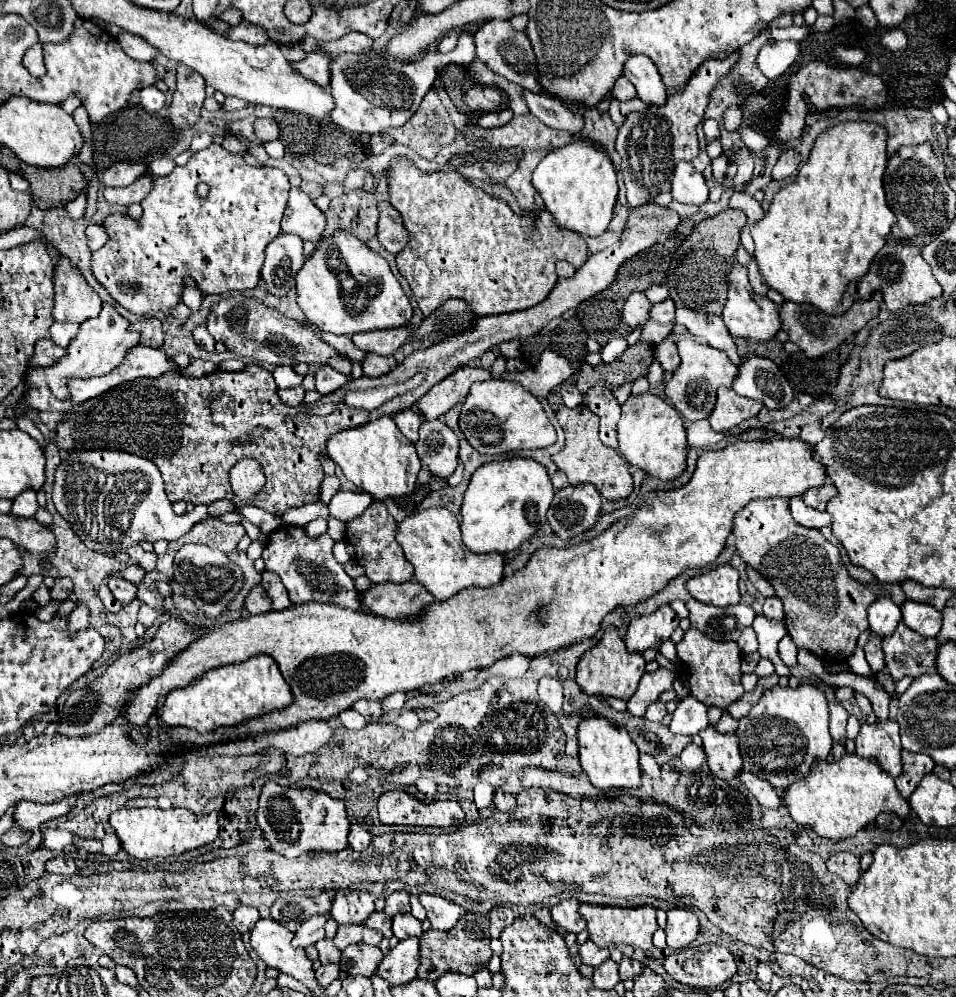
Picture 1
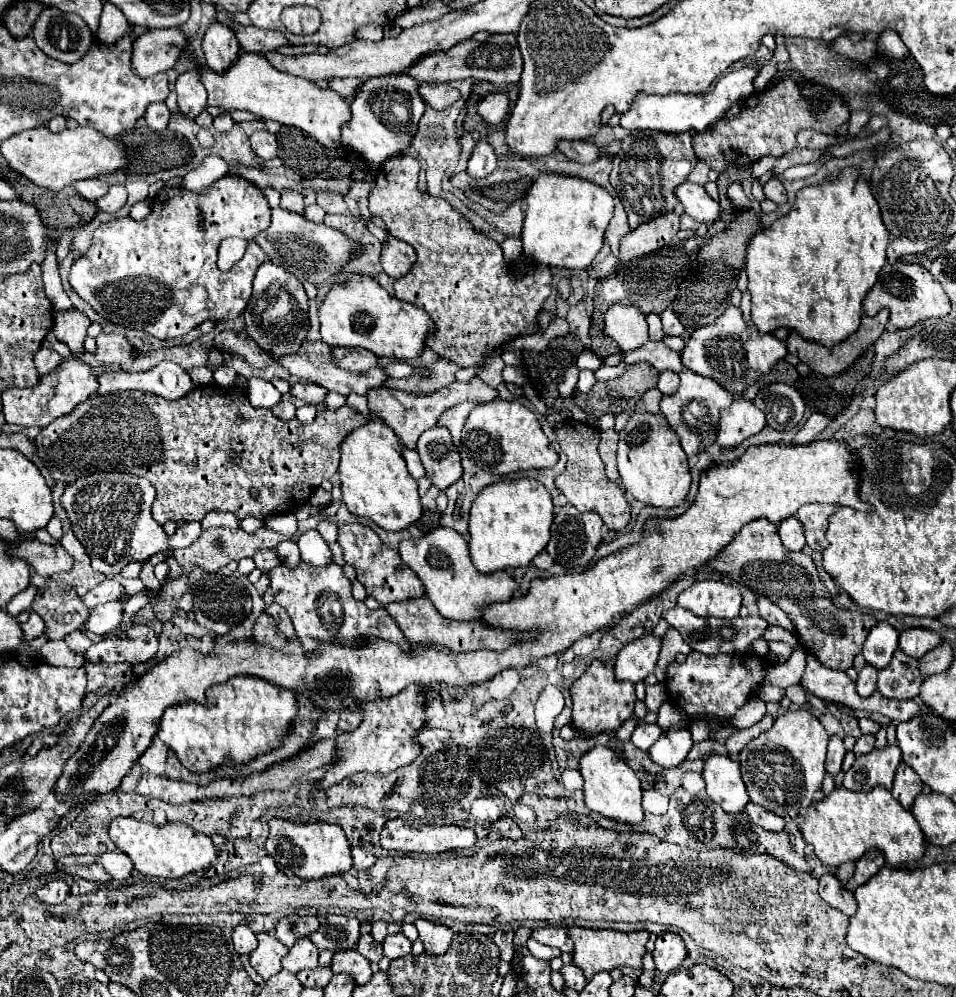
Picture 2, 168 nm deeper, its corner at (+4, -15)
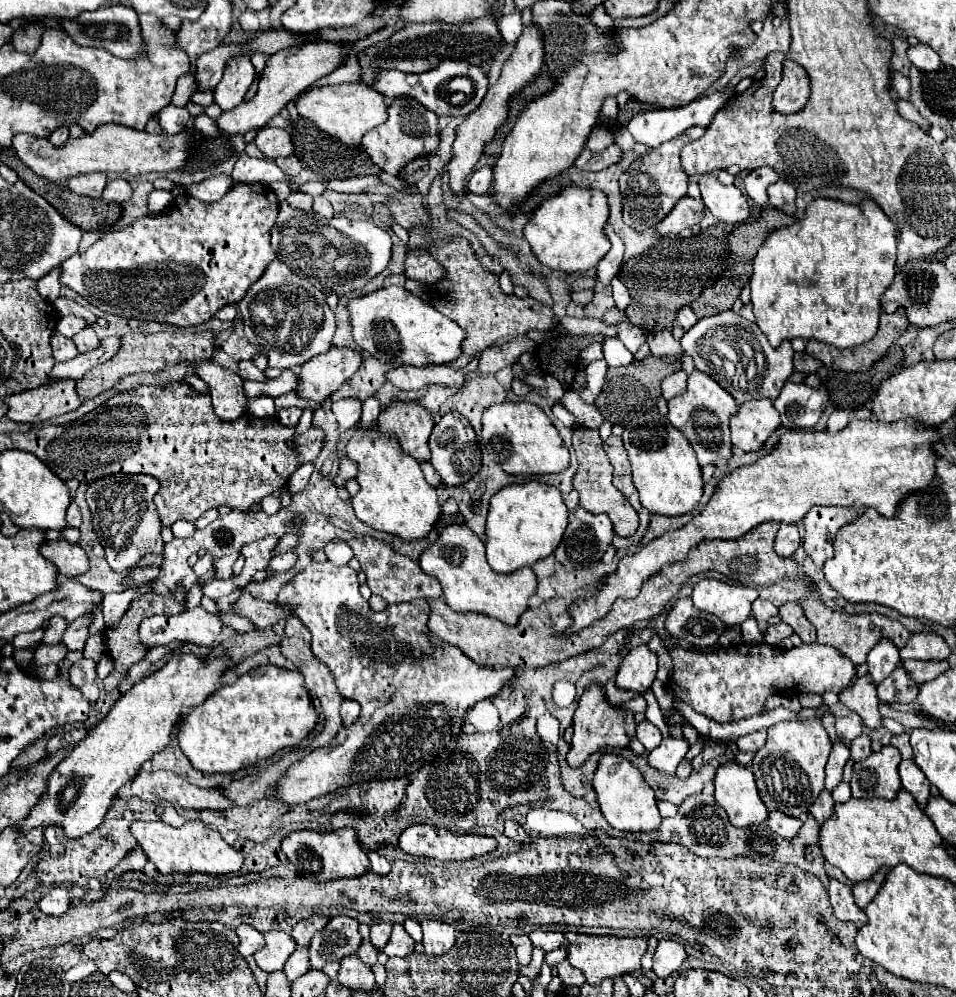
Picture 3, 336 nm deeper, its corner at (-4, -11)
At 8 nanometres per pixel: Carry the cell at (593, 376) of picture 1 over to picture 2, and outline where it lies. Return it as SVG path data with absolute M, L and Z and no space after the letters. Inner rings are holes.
M649 363L627 365L621 377L595 383L589 393L579 393L575 397L575 403L591 415L619 415L623 411L633 413L643 393L657 385L657 379L659 371L655 377L655 367Z

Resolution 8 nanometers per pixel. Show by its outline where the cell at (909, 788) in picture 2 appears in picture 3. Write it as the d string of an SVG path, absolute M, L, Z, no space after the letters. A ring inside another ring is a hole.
M903 761L899 765L899 775L901 775L901 785L905 791L909 791L917 805L925 809L925 803L929 799L929 781L927 777L919 771L919 767L913 761Z

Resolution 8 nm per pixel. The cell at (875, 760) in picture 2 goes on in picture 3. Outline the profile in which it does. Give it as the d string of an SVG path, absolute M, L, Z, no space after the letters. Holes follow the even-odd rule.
M883 747L853 765L851 791L853 797L893 799L901 789L897 767L901 753L895 747Z

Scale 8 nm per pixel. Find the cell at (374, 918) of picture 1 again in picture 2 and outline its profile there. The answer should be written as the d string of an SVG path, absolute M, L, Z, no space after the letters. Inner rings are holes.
M361 935L361 937L359 937L357 951L359 951L365 959L369 959L371 963L377 963L377 961L383 957L381 949L383 949L383 947L381 947L379 943L375 943L375 941L371 939L371 935Z

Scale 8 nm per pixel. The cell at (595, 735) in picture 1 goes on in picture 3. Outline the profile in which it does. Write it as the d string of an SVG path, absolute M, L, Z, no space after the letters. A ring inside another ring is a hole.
M603 753L593 777L593 789L597 793L597 803L601 813L611 827L621 831L653 831L661 823L657 811L657 799L653 789L645 783L645 777L627 759L615 753Z

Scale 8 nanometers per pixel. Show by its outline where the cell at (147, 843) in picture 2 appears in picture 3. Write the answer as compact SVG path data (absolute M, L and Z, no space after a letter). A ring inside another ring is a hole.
M135 821L131 825L131 835L137 839L147 859L155 863L157 871L163 875L171 873L211 873L225 875L235 873L243 865L243 855L223 841L217 829L203 821L187 821L183 827L171 827L163 821Z

